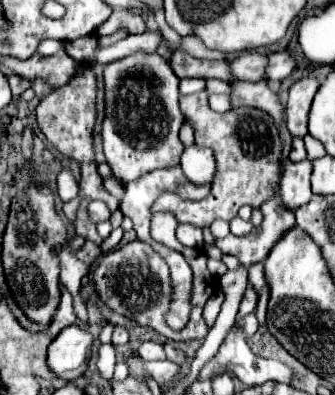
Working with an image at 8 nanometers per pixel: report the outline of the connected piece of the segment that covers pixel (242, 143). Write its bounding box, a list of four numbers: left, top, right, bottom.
[152,90,282,228]

